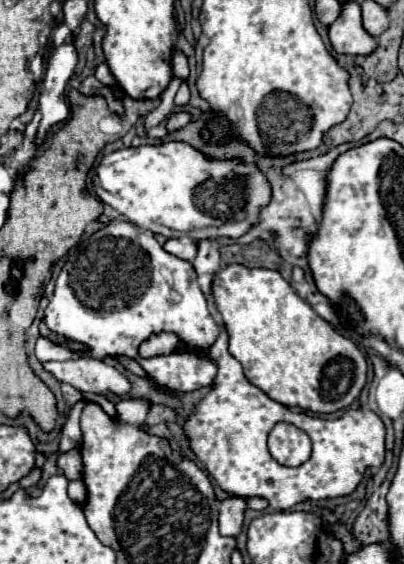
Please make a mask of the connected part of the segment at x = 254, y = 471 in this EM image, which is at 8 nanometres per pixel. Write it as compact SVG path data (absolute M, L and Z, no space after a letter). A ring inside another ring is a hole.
M221 324L221 334L219 338L209 346L209 348L197 348L191 350L189 346L183 346L183 342L175 336L175 334L151 334L141 346L139 346L139 356L143 358L151 358L151 356L167 356L167 354L175 354L175 352L197 352L203 354L205 358L209 358L211 362L217 364L217 376L213 380L211 390L207 392L207 396L195 404L193 414L185 420L183 424L183 432L189 440L191 450L195 452L195 456L203 462L203 466L207 468L207 472L217 480L217 484L221 486L221 490L225 490L227 494L239 496L239 498L265 498L269 502L269 506L273 510L289 510L291 506L303 502L303 500L321 500L321 498L337 498L337 496L347 496L351 494L357 484L363 478L363 472L371 466L371 468L379 468L383 464L383 456L385 456L385 426L381 422L381 418L369 410L369 408L359 408L359 410L345 410L345 414L341 418L335 420L323 420L323 418L315 418L315 416L307 416L303 412L291 412L287 406L271 400L265 392L261 392L259 388L255 388L253 384L249 384L249 380L243 374L241 364L229 354L227 350L227 330ZM277 422L289 422L295 424L297 428L305 430L313 442L313 456L301 464L299 468L287 468L283 464L279 464L277 460L273 460L273 456L267 450L267 436L273 430L273 426Z

